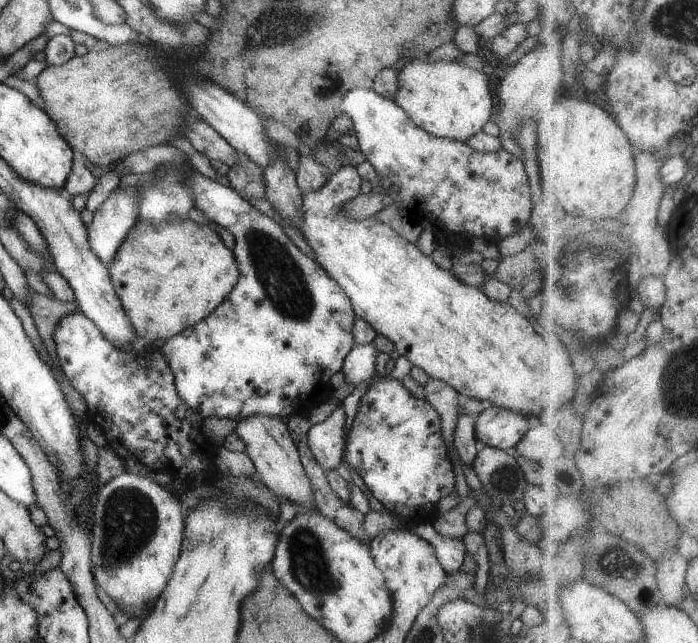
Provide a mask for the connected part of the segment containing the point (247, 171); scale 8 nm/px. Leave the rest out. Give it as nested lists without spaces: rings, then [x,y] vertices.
[[[237,152],[237,166],[227,172],[228,184],[244,198],[264,198],[263,168]]]

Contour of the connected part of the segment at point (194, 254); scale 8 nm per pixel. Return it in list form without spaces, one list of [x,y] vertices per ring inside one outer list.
[[[180,219],[179,221],[170,221],[165,223],[138,221],[122,241],[115,257],[107,264],[107,271],[110,275],[115,293],[118,300],[125,310],[126,316],[132,323],[133,329],[137,332],[137,336],[142,336],[147,342],[152,344],[157,340],[166,340],[182,333],[184,330],[192,328],[198,324],[203,318],[206,318],[219,304],[222,304],[230,291],[234,288],[236,281],[239,279],[239,270],[236,259],[231,249],[228,249],[220,235],[214,230],[212,225],[198,224],[190,219]]]

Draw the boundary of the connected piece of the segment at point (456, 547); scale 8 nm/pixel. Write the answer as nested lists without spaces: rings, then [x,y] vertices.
[[[420,523],[420,526],[414,526],[412,530],[433,546],[435,557],[448,575],[462,568],[464,554],[467,552],[462,539],[442,536],[432,523]]]

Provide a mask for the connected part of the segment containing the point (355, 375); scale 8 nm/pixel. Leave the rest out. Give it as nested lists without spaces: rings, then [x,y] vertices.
[[[372,344],[355,345],[344,360],[340,379],[356,387],[370,381],[377,372],[377,354],[378,350]]]

